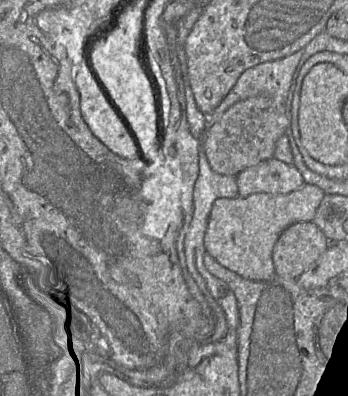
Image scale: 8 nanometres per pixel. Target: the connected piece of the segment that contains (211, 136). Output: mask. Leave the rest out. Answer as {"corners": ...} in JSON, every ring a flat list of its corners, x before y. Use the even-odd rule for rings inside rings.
{"corners":[[259,95,234,104,218,121,208,125,200,144,214,172,236,177,243,170,273,158,276,143,286,133,288,124,283,105,267,95]]}

